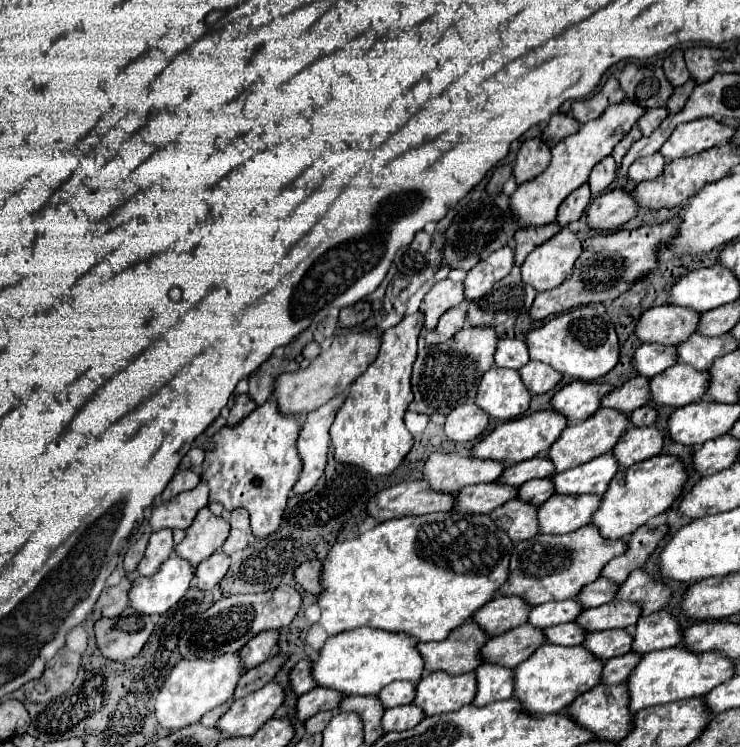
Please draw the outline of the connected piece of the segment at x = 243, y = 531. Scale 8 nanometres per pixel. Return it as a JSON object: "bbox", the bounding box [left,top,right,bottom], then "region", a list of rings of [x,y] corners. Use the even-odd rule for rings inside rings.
{"bbox":[222,509,250,555],"region":[[[236,509],[230,515],[230,537],[222,545],[222,551],[226,555],[232,555],[234,551],[240,551],[248,545],[250,539],[250,517],[246,509]]]}

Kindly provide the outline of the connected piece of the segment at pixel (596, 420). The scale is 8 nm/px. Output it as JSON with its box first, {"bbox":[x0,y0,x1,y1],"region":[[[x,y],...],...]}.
{"bbox":[550,409,630,471],"region":[[[600,409],[596,415],[592,415],[590,419],[582,421],[582,423],[574,423],[568,425],[564,429],[564,433],[560,435],[560,439],[550,447],[550,459],[556,467],[556,471],[568,471],[576,465],[588,463],[590,459],[610,453],[614,449],[614,445],[618,443],[618,439],[622,437],[622,433],[626,433],[626,427],[630,425],[630,417],[628,413],[620,413],[616,409]]]}

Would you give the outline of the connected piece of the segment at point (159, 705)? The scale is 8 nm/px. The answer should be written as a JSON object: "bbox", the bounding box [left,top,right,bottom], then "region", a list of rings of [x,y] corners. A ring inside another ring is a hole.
{"bbox":[156,653,246,731],"region":[[[226,653],[222,657],[214,657],[212,661],[204,659],[182,659],[168,679],[162,683],[158,699],[156,699],[156,717],[164,729],[178,731],[190,723],[196,723],[208,711],[224,705],[232,699],[234,689],[242,677],[246,667],[240,661],[238,653]]]}

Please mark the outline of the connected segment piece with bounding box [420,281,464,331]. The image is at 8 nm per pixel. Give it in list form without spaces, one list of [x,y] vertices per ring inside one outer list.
[[[440,281],[436,283],[426,295],[420,305],[420,311],[424,313],[424,327],[426,331],[434,329],[438,319],[450,309],[464,301],[464,285],[458,281]]]

